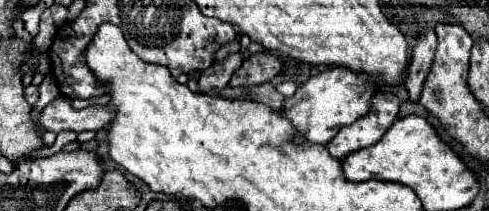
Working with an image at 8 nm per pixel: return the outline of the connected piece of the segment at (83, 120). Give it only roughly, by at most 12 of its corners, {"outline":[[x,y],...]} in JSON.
{"outline":[[59,96],[43,108],[45,130],[101,130],[115,118],[111,106],[71,108]]}

